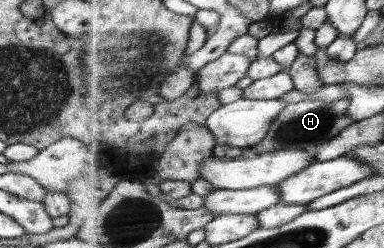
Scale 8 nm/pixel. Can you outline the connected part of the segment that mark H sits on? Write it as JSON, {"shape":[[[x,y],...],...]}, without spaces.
{"shape":[[[349,98],[333,101],[307,100],[299,103],[289,104],[273,122],[271,129],[267,132],[264,140],[255,146],[254,151],[258,154],[277,151],[278,149],[307,149],[312,154],[317,153],[318,146],[337,137],[348,125],[354,123],[349,115]]]}

